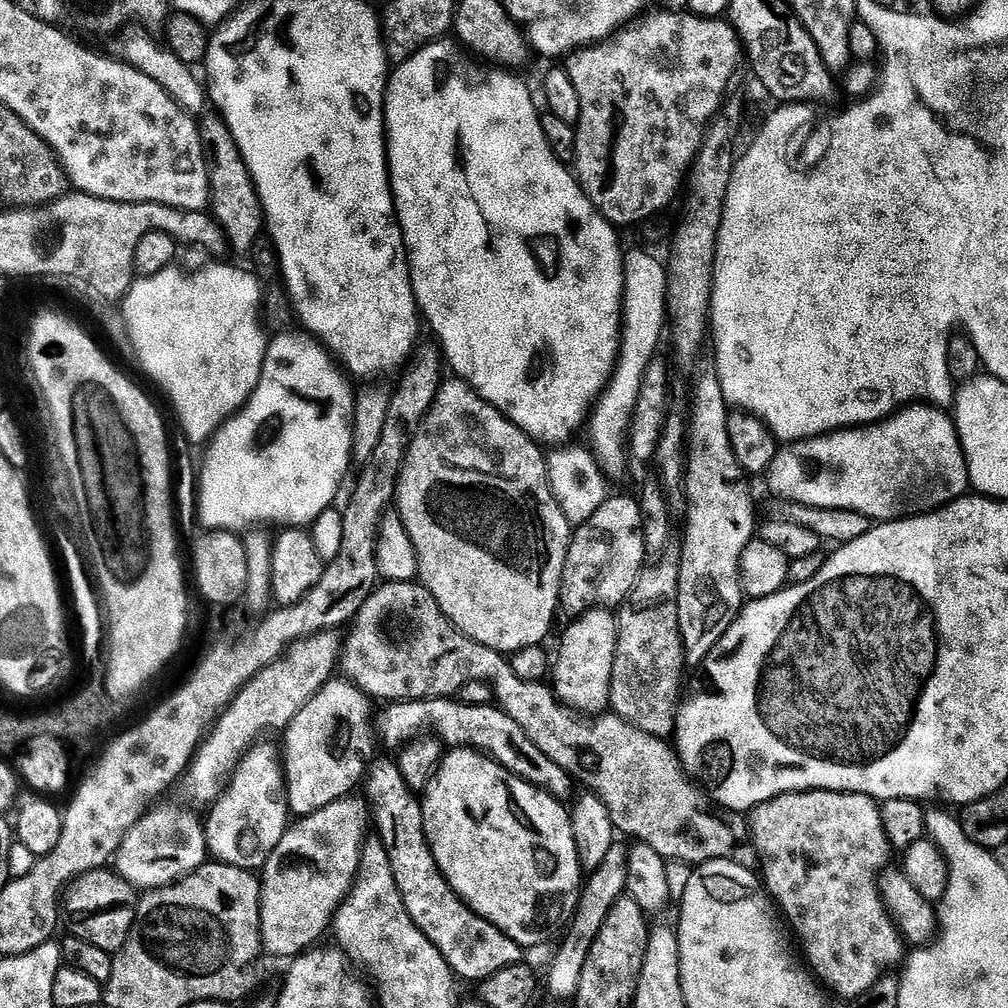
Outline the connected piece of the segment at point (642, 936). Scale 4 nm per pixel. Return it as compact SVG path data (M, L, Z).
M625 894L617 898L610 906L609 917L603 922L590 952L586 955L577 992L592 988L592 996L612 996L612 992L616 992L616 996L636 995L639 976L643 970L643 956L647 950L650 929L648 920L642 906L638 906L632 896Z

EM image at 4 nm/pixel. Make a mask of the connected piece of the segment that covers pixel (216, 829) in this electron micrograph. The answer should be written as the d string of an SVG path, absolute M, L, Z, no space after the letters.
M268 748L264 754L251 753L219 800L213 803L210 820L205 821L209 855L221 864L253 872L262 870L288 829L290 809L285 792L277 749L275 752Z

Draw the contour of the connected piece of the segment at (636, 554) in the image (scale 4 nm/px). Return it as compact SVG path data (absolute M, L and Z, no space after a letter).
M635 495L624 496L620 500L620 508L610 508L607 509L608 528L604 525L605 513L599 511L572 533L560 602L563 611L573 612L572 616L576 618L583 616L589 609L623 604L639 582L640 573L646 568L644 515L639 499Z

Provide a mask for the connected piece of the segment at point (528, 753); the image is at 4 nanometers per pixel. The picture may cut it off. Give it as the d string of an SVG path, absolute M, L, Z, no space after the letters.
M437 698L435 700L421 700L419 702L404 702L400 708L388 720L388 736L392 740L408 740L419 732L437 732L439 739L449 749L457 750L467 748L491 756L497 760L506 770L510 770L518 778L530 782L535 788L541 788L549 792L557 800L567 801L567 796L572 792L573 777L569 776L558 762L546 758L530 738L526 738L526 730L514 722L514 718L500 709L498 706L488 704L455 704L452 698Z

